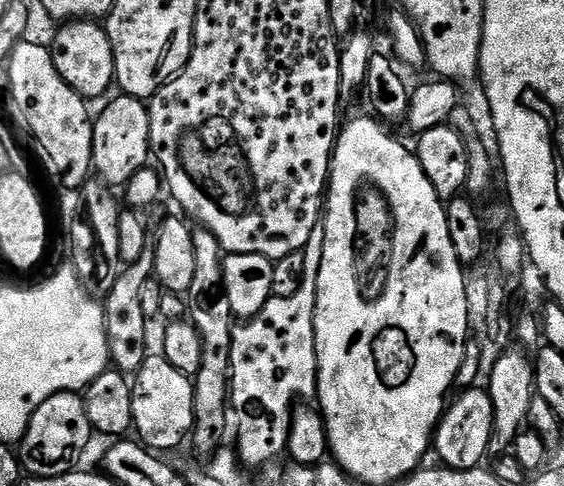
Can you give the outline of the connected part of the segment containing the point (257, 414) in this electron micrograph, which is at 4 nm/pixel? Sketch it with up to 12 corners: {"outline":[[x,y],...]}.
{"outline":[[324,231],[304,283],[235,324],[236,452],[287,452],[295,405],[318,392],[314,316]]}

